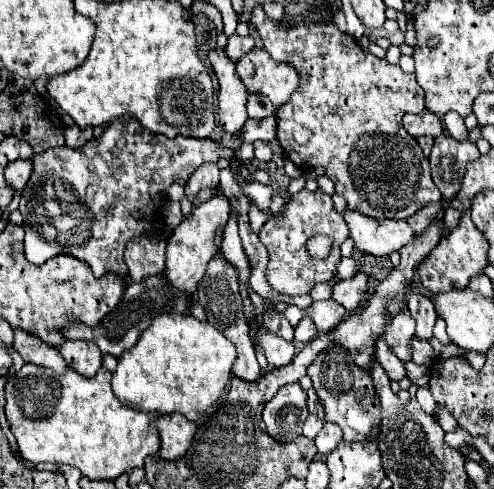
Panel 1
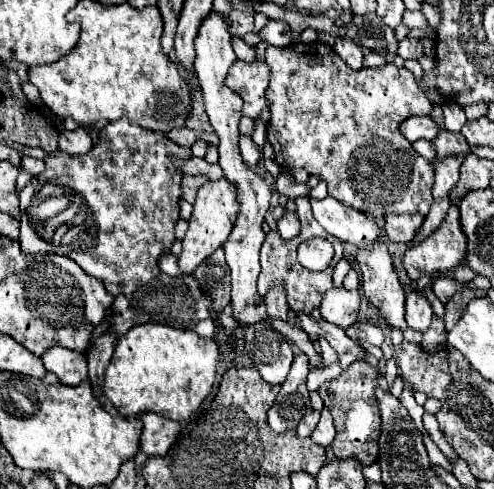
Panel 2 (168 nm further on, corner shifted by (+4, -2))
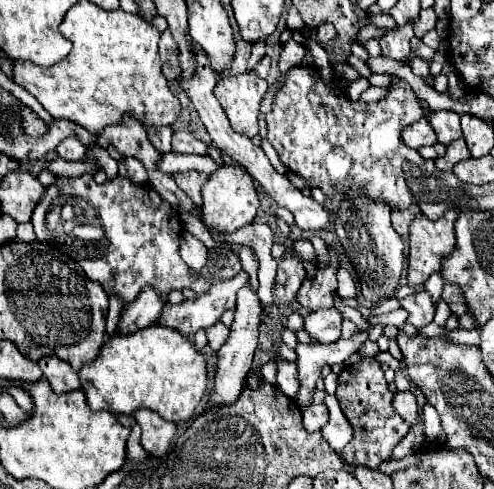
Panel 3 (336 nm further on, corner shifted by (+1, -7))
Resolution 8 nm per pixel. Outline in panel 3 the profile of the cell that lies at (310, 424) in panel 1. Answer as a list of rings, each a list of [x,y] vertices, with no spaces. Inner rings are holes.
[[[312,403],[310,407],[302,409],[302,417],[304,417],[304,427],[310,433],[312,431],[320,431],[328,421],[328,407],[324,403],[320,403],[320,405]]]

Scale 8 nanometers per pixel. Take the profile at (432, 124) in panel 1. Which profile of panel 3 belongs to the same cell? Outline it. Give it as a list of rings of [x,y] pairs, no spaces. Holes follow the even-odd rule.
[[[424,117],[420,121],[408,125],[402,131],[402,139],[412,149],[420,149],[424,145],[436,145],[436,133],[434,133],[434,129],[430,127],[430,123]]]

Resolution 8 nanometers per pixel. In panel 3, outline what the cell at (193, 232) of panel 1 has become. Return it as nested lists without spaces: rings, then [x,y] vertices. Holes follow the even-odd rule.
[[[222,165],[218,171],[214,171],[208,181],[202,187],[202,219],[206,225],[220,229],[224,235],[234,233],[236,229],[252,223],[258,207],[260,207],[260,197],[254,187],[254,179],[250,173],[238,165]]]

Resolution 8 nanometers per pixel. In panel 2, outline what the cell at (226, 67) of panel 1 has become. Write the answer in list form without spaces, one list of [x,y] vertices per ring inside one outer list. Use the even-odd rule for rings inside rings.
[[[211,12],[201,28],[199,34],[195,38],[195,74],[199,78],[201,90],[203,90],[203,98],[205,98],[205,106],[207,106],[207,116],[211,120],[211,126],[219,138],[219,166],[225,172],[225,178],[235,186],[237,190],[237,202],[239,202],[239,216],[235,220],[235,226],[227,238],[227,242],[223,244],[225,254],[227,254],[227,266],[231,268],[231,282],[233,282],[233,290],[231,290],[231,306],[235,310],[235,318],[243,324],[253,324],[253,322],[261,322],[267,312],[265,306],[261,304],[261,296],[257,292],[257,276],[259,276],[259,250],[261,244],[265,240],[265,232],[261,228],[263,224],[263,216],[269,210],[269,200],[271,200],[271,188],[267,186],[267,182],[255,174],[241,158],[239,152],[239,120],[243,118],[243,100],[239,98],[239,94],[235,94],[231,88],[227,88],[223,84],[229,66],[235,62],[235,52],[231,46],[231,36],[227,32],[227,24],[223,22],[223,18],[215,12]]]

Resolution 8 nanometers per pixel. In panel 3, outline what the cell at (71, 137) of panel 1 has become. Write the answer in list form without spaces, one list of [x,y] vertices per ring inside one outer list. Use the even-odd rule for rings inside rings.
[[[70,137],[70,139],[64,139],[58,147],[56,147],[56,153],[62,157],[62,159],[68,159],[68,161],[78,161],[78,159],[84,159],[86,157],[86,147]]]

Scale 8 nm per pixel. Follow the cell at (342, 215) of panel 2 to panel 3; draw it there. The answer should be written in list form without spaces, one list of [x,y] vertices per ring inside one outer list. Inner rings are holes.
[[[190,41],[190,45],[192,45],[192,49],[194,49],[194,53],[196,53],[196,61],[198,61],[196,75],[194,75],[192,79],[182,79],[182,77],[180,77],[178,83],[180,83],[180,87],[188,93],[190,101],[194,103],[194,107],[198,109],[198,115],[200,115],[200,119],[202,119],[202,123],[204,123],[208,135],[210,135],[210,139],[214,141],[214,145],[216,145],[222,153],[226,153],[228,157],[232,157],[236,163],[240,163],[240,165],[264,187],[264,191],[266,191],[280,207],[290,209],[292,215],[294,215],[296,227],[300,227],[302,231],[318,231],[318,229],[324,229],[324,227],[328,225],[330,213],[328,213],[320,203],[316,203],[312,197],[306,197],[300,189],[296,189],[284,175],[280,175],[280,173],[270,165],[268,157],[264,155],[264,151],[262,151],[260,147],[252,145],[252,141],[250,141],[248,137],[244,137],[244,135],[232,131],[230,121],[226,119],[226,115],[224,115],[224,111],[222,111],[218,99],[216,99],[214,93],[212,93],[214,87],[216,87],[216,83],[218,83],[218,75],[210,69],[210,61],[208,61],[206,53],[204,53],[194,41]]]

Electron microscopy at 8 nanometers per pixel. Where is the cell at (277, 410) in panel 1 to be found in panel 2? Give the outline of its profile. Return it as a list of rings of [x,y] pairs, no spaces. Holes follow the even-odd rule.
[[[305,354],[295,356],[287,382],[283,382],[269,414],[267,422],[271,430],[283,434],[287,430],[295,430],[301,418],[309,412],[309,392],[305,388],[305,376],[309,372],[309,362]]]

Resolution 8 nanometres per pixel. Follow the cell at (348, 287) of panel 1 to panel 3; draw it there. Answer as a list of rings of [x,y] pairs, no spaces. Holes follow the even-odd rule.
[[[322,309],[322,311],[312,311],[304,317],[304,329],[306,333],[322,345],[330,345],[340,339],[340,323],[342,315],[338,309]]]

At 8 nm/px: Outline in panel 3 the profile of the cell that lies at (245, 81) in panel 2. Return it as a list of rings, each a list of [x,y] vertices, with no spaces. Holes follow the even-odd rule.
[[[244,73],[232,79],[224,79],[216,85],[214,95],[236,133],[246,137],[258,135],[260,101],[264,99],[266,89],[268,83],[256,73]]]

